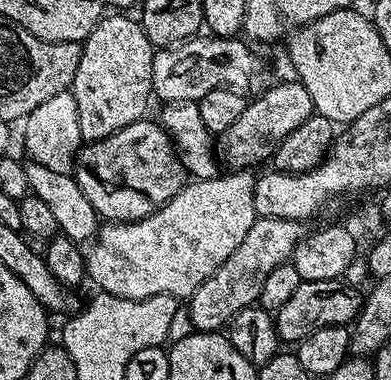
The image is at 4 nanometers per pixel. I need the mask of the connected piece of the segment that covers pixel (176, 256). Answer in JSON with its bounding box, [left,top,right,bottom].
[86,169,258,299]

